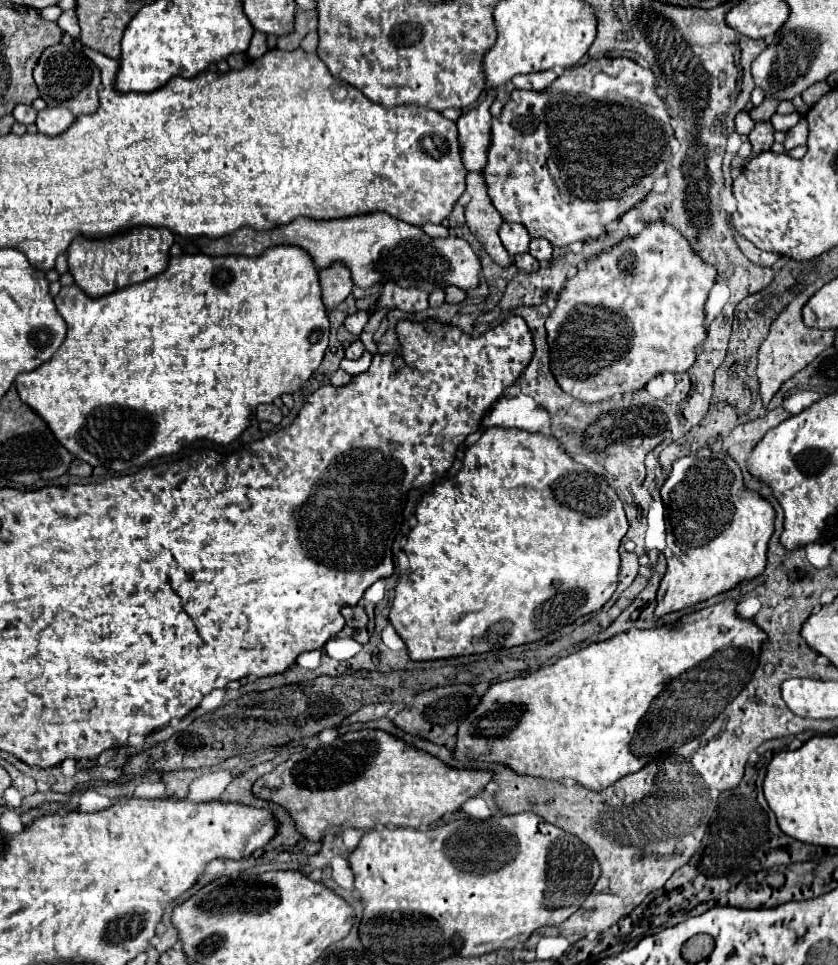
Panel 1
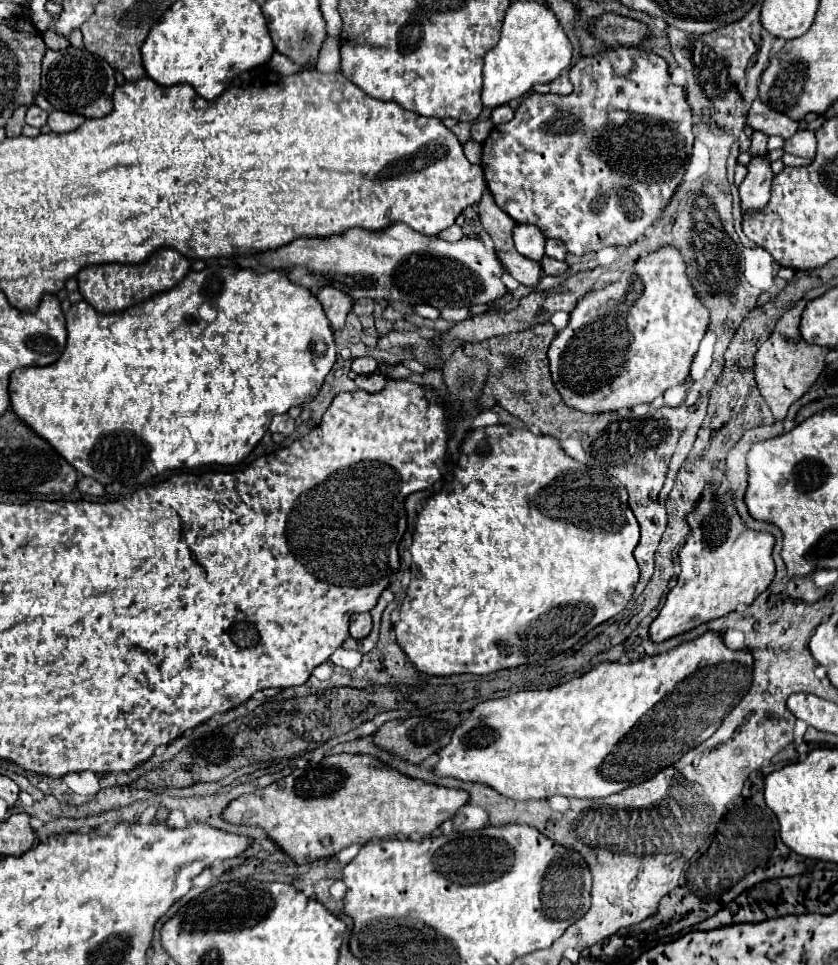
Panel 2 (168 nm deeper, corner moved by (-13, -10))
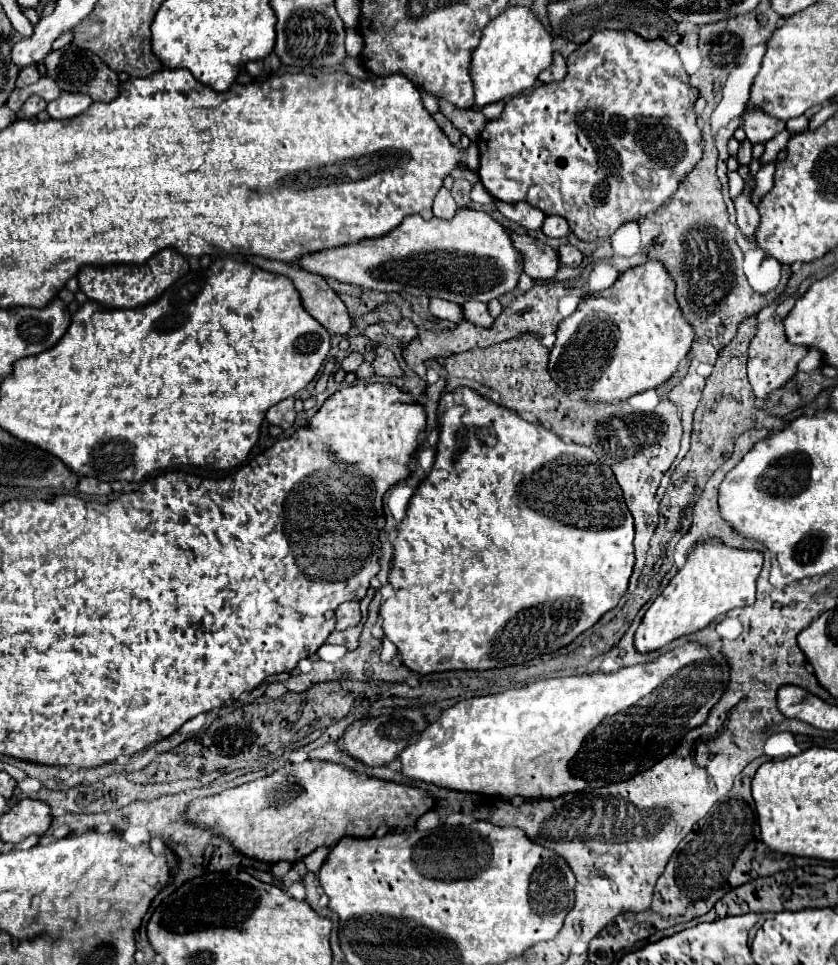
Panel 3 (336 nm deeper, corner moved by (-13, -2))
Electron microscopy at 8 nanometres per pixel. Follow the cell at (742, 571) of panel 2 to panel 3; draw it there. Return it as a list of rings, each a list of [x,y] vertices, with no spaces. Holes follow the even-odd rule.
[[[708,538],[698,544],[686,564],[676,572],[670,584],[654,600],[634,634],[638,652],[650,652],[666,646],[668,642],[706,628],[718,614],[738,606],[754,604],[756,578],[760,576],[764,554],[760,550],[740,550],[726,546],[720,538]]]

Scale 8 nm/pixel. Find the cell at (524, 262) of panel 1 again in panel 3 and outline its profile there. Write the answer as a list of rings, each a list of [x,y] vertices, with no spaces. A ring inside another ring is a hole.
[[[564,244],[564,246],[558,248],[558,260],[560,260],[562,266],[578,266],[578,264],[584,260],[584,256],[582,256],[582,252],[576,250],[574,246]]]

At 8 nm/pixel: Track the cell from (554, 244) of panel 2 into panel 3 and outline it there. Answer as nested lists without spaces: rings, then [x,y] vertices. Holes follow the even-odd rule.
[[[548,216],[548,218],[544,220],[542,232],[544,232],[544,236],[548,236],[548,238],[564,238],[564,236],[570,234],[568,222],[566,222],[564,218],[560,218],[560,216]]]

